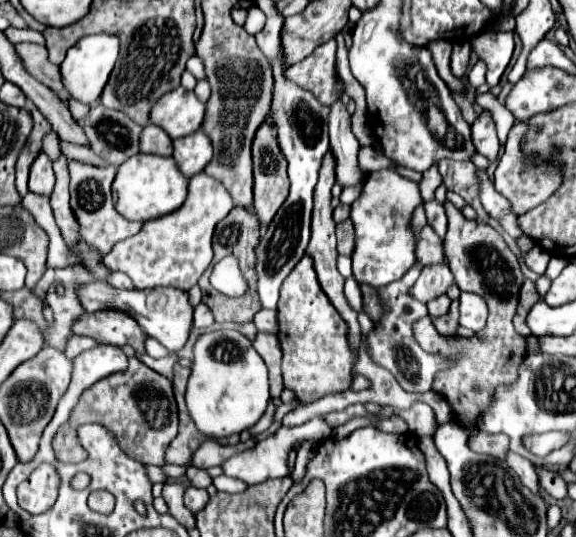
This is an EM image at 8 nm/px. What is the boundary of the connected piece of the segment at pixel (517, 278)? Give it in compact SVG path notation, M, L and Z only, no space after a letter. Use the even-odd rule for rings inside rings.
M445 203L445 211L449 217L449 229L443 247L449 269L461 291L469 291L485 299L489 307L487 325L473 337L445 337L433 327L431 317L427 315L425 319L417 321L413 333L425 351L457 357L457 365L453 369L449 369L447 373L441 371L435 377L433 391L445 397L453 411L453 421L461 423L467 429L475 427L479 419L485 415L487 407L491 407L495 387L509 385L517 379L519 365L529 353L527 339L519 335L513 327L513 317L519 303L519 287L523 285L525 277L521 273L517 257L509 251L503 237L493 227L481 221L469 223L451 203ZM479 245L483 245L483 249L473 249Z

